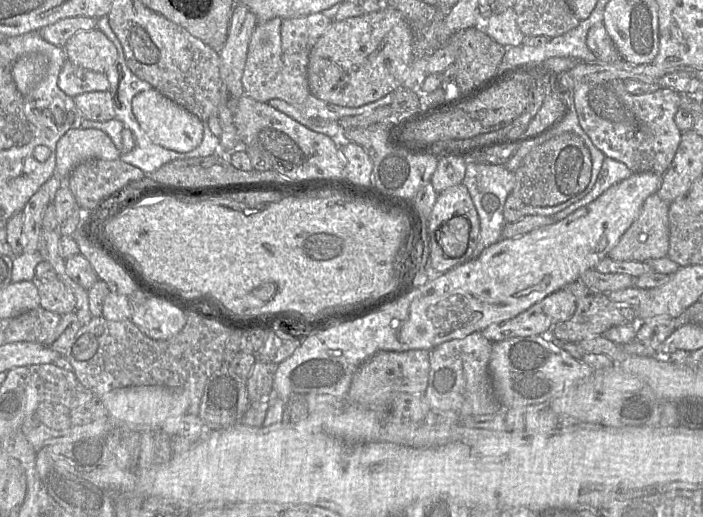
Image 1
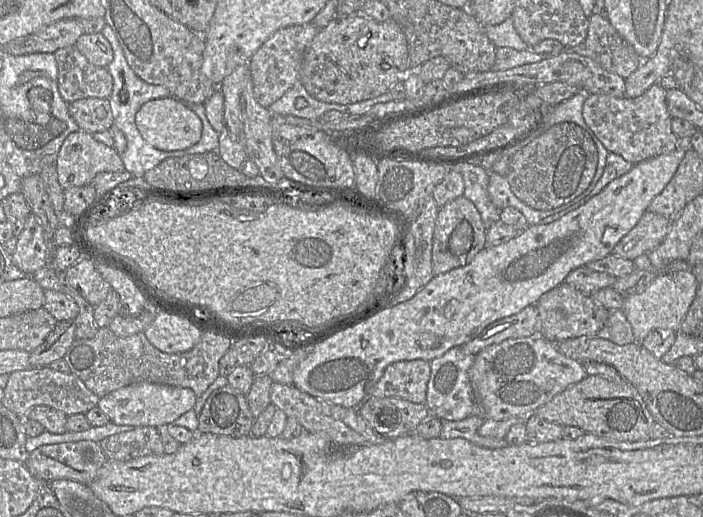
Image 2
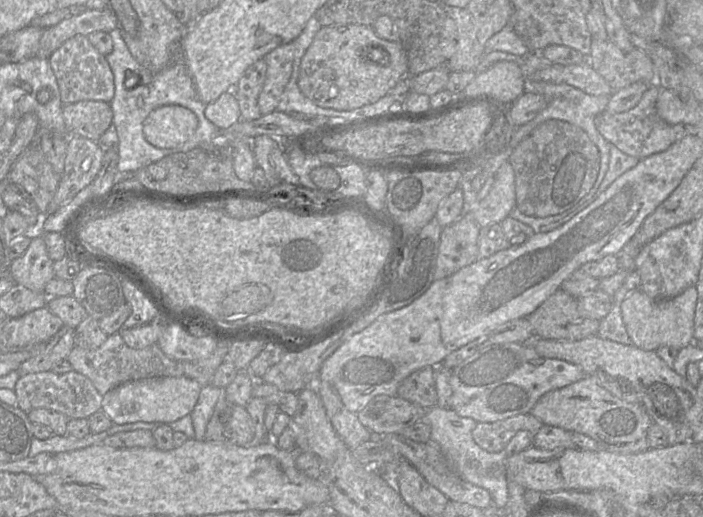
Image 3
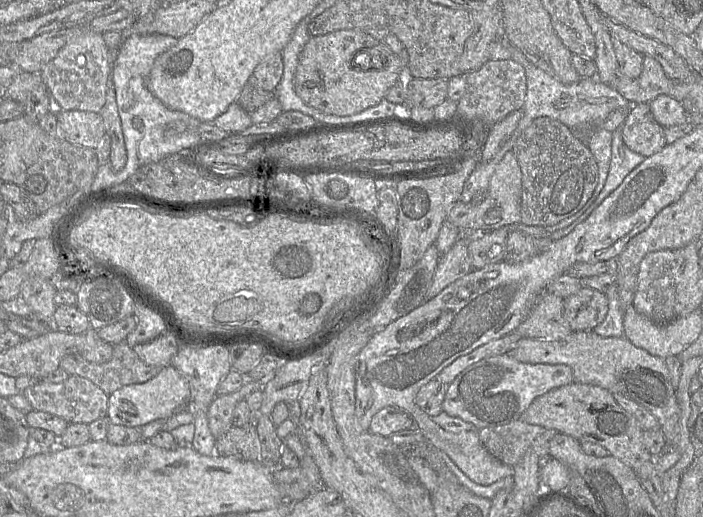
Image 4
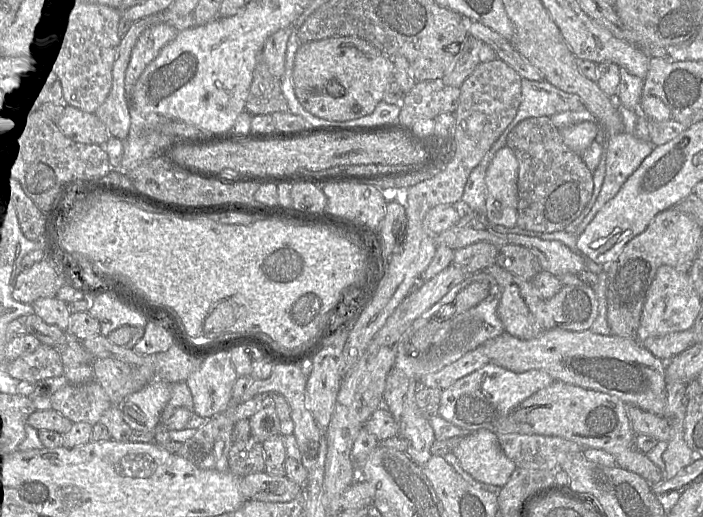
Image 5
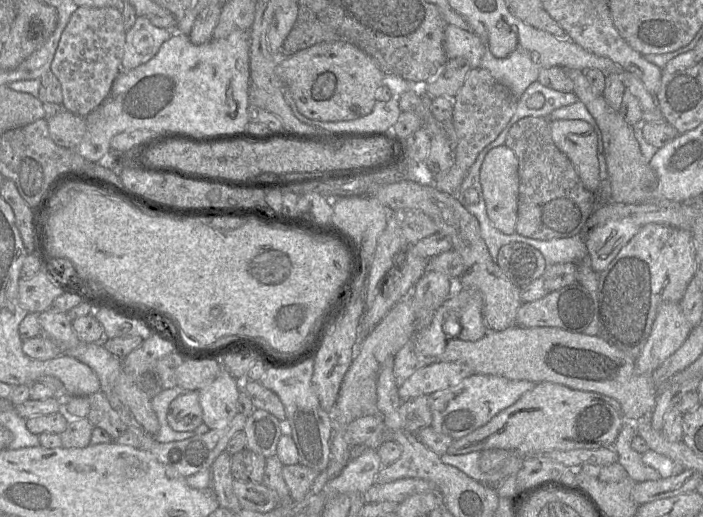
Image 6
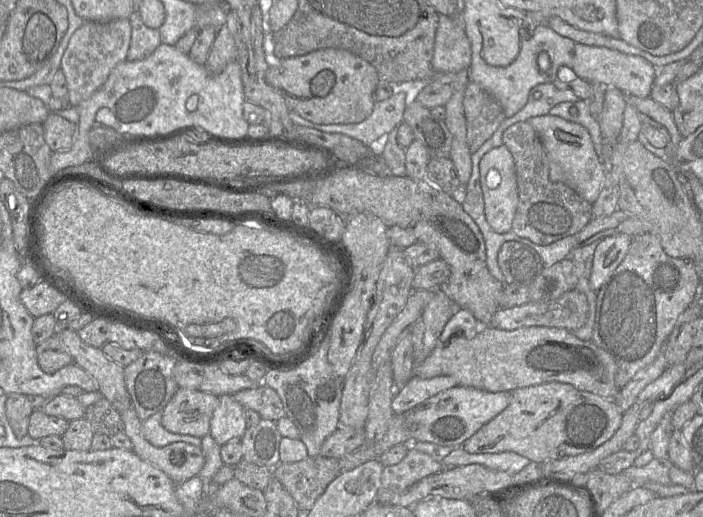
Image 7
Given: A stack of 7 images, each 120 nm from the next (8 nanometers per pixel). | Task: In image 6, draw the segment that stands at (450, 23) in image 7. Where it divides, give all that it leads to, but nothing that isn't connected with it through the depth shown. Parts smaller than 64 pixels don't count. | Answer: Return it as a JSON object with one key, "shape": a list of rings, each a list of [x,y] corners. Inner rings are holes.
{"shape":[[[451,24],[445,28],[444,50],[448,60],[464,58],[471,68],[480,66],[484,54],[484,46],[476,34]]]}

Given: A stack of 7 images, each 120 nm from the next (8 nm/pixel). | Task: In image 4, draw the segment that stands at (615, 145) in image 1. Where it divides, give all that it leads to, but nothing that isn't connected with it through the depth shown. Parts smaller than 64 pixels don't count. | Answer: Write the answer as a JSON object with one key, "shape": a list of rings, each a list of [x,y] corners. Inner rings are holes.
{"shape":[[[649,103],[631,104],[621,126],[624,144],[633,152],[649,157],[666,145],[665,127],[654,118]]]}

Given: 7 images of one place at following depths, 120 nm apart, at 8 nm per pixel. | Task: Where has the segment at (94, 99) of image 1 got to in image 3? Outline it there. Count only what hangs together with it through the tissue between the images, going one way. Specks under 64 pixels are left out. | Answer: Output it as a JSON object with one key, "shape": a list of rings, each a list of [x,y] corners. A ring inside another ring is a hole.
{"shape":[[[85,100],[65,104],[62,109],[68,135],[78,135],[97,142],[111,126],[110,103]]]}

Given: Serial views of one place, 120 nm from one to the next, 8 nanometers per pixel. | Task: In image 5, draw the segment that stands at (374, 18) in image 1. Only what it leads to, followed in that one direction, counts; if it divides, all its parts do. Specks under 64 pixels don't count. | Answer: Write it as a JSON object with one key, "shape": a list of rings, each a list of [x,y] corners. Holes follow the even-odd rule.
{"shape":[[[337,36],[301,43],[295,55],[295,95],[305,110],[325,120],[342,122],[372,113],[392,81],[392,60],[358,37]]]}

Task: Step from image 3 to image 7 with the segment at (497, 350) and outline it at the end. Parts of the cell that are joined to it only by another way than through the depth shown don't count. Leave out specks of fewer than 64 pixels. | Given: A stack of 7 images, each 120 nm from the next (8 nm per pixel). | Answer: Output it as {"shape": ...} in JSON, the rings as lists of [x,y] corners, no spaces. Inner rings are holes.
{"shape":[[[456,385],[425,400],[405,413],[412,442],[429,442],[457,448],[483,425],[501,413],[511,401],[511,392],[485,392]]]}

